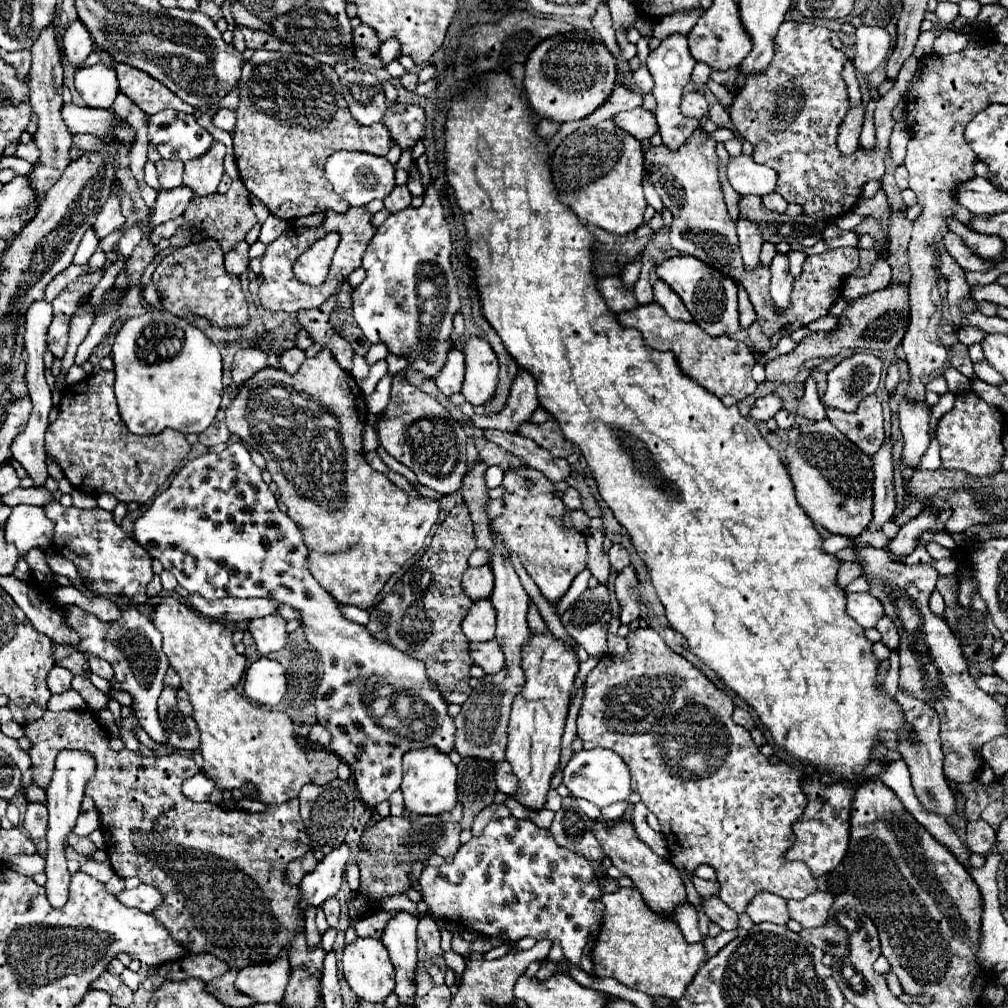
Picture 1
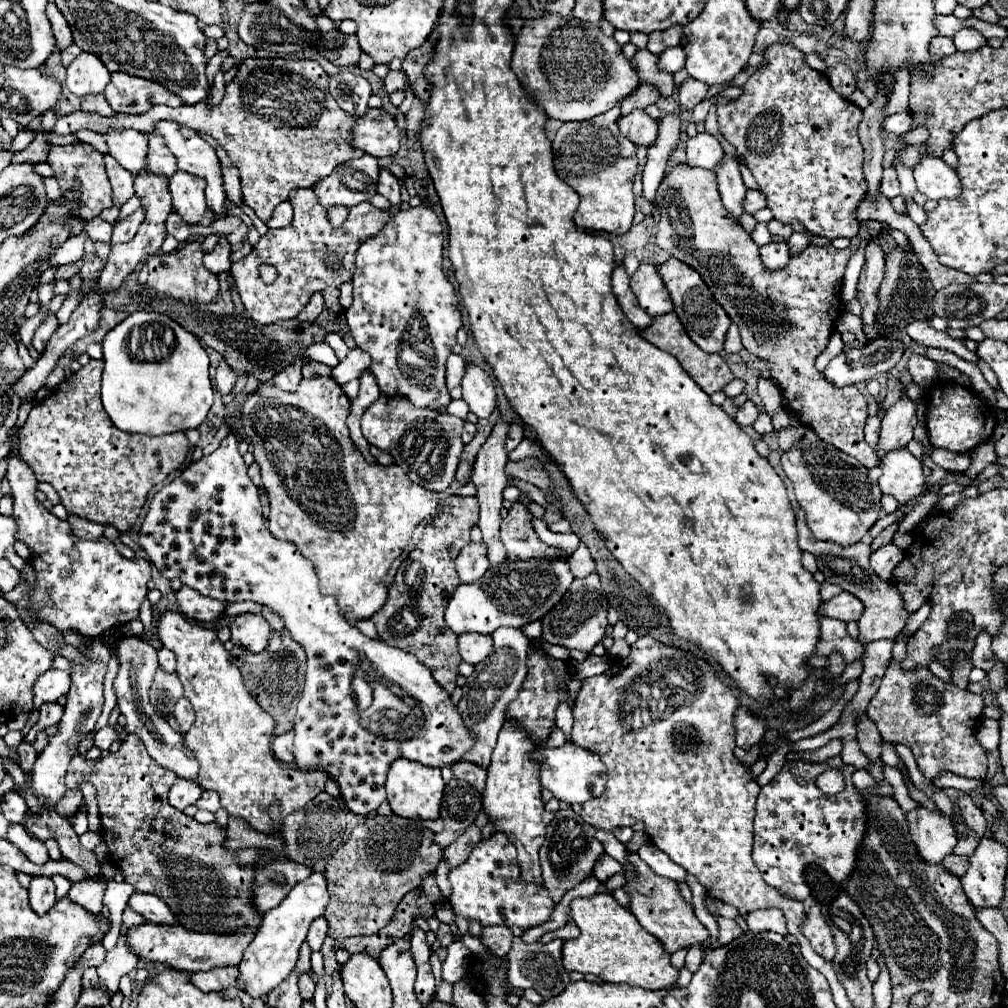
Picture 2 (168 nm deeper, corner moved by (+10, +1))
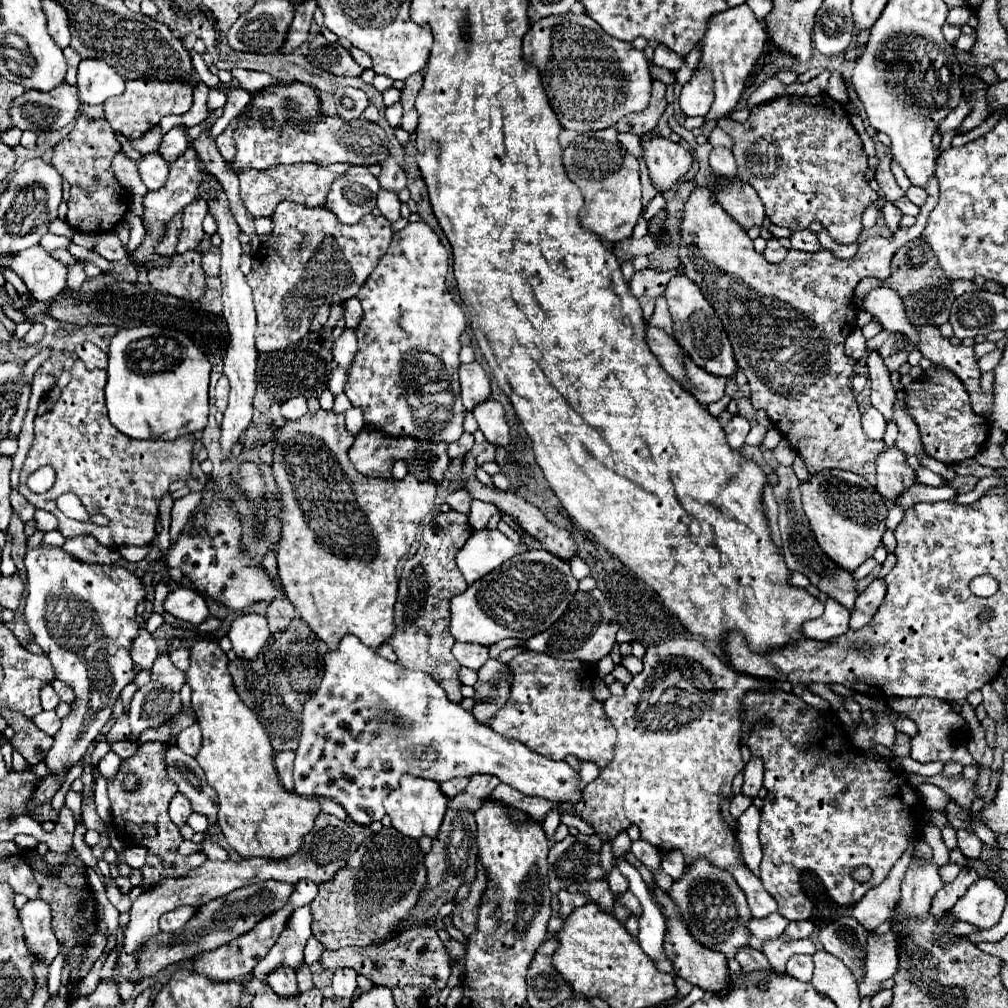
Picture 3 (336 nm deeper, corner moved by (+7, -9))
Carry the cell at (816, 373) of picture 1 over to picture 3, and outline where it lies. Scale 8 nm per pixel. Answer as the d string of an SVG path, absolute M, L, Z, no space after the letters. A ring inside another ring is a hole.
M933 176L925 184L925 190L929 196L919 208L917 222L911 228L901 228L891 238L875 236L861 242L859 252L849 260L837 258L829 250L815 254L789 250L785 262L765 262L765 258L753 250L753 240L747 236L747 232L737 222L733 222L729 214L725 214L717 204L711 202L711 192L707 188L697 186L685 204L679 242L679 258L683 272L701 288L707 302L721 318L723 328L733 346L737 368L745 372L747 382L751 386L751 404L767 412L773 426L803 458L811 476L821 470L847 470L863 476L871 486L875 486L875 460L877 454L885 450L885 442L873 442L861 430L861 414L857 410L855 394L851 392L851 374L855 368L855 360L845 354L843 344L855 328L853 296L857 284L863 278L889 278L889 264L893 254L909 240L921 236L927 224L927 216L939 200L937 176Z

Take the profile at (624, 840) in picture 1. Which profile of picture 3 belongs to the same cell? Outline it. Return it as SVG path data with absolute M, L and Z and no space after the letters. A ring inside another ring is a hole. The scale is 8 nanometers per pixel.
M655 888L655 900L657 900L657 904L663 906L665 918L669 922L669 930L667 930L667 936L665 936L665 954L673 960L675 974L679 978L691 982L693 986L699 986L707 994L721 994L721 990L725 990L725 982L729 982L729 966L727 966L725 954L713 952L713 950L705 948L705 946L701 946L699 942L693 940L693 936L685 928L685 922L681 920L679 912L677 912L677 908L675 908L675 904L669 898L667 892L663 892L661 888Z

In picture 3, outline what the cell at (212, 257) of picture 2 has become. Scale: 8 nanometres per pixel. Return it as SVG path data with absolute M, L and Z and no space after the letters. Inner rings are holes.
M211 246L211 248L209 248L207 252L203 252L201 256L203 256L203 258L201 258L201 266L203 266L205 274L207 274L207 276L219 276L219 260L221 260L219 248Z

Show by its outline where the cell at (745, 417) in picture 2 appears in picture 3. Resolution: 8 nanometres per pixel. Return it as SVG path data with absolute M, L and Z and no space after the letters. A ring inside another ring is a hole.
M733 416L733 418L729 420L729 424L723 426L725 436L727 436L727 444L729 444L731 448L739 450L739 448L743 446L743 442L745 442L745 436L747 436L749 428L751 428L751 424L749 424L743 416Z

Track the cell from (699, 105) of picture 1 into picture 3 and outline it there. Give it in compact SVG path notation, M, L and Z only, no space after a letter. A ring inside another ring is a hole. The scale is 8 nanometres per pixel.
M695 70L691 80L681 88L679 106L685 116L705 116L713 104L713 78L709 78L709 70Z

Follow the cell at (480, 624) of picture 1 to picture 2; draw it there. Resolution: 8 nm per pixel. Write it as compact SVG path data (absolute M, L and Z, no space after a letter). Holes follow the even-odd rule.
M566 560L556 562L504 562L502 566L488 570L480 582L462 584L448 602L446 624L454 634L492 634L500 626L522 628L528 622L542 618L570 588L574 576ZM514 578L514 580L512 580Z

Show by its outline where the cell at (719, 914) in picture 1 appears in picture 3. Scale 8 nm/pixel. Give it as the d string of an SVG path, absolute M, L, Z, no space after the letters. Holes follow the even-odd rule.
M741 948L735 956L735 960L741 964L743 972L753 972L753 970L769 970L769 960L753 948Z

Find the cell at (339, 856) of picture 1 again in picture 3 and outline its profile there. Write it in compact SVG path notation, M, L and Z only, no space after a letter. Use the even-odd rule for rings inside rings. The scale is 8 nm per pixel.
M303 906L293 912L285 930L281 932L277 944L269 950L269 954L255 966L253 976L265 980L271 970L281 964L297 968L303 962L303 948L311 938L311 908Z

